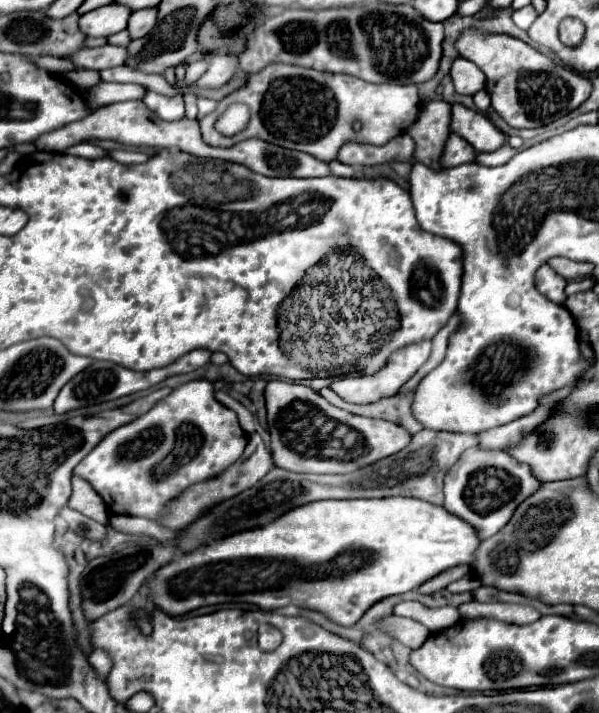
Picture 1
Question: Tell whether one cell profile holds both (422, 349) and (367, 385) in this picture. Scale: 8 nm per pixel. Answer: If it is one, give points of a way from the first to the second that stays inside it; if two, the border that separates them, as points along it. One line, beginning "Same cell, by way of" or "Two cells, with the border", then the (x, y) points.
Same cell, by way of (398, 370)

